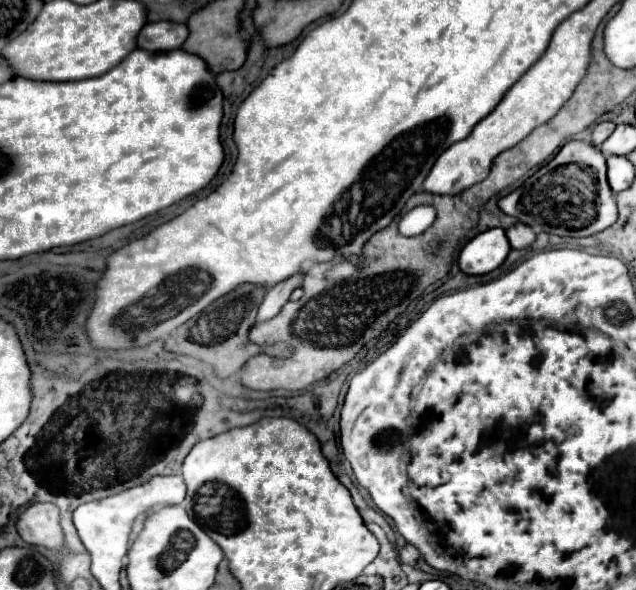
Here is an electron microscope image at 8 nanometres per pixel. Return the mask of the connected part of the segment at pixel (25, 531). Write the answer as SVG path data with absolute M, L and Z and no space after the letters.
M34 503L24 509L16 521L16 529L28 545L64 551L58 507L54 503Z

